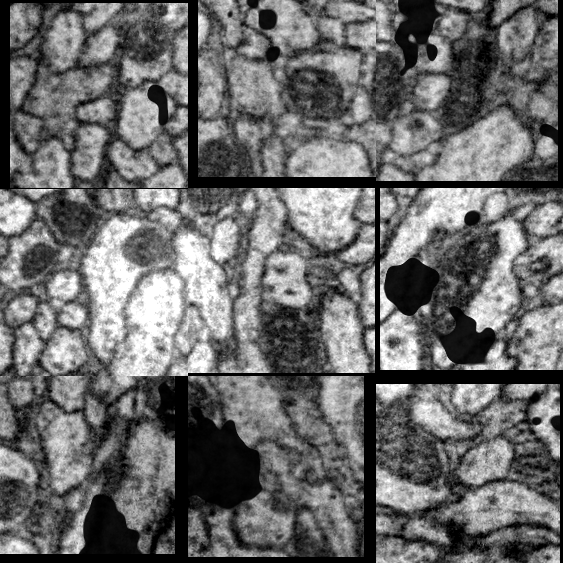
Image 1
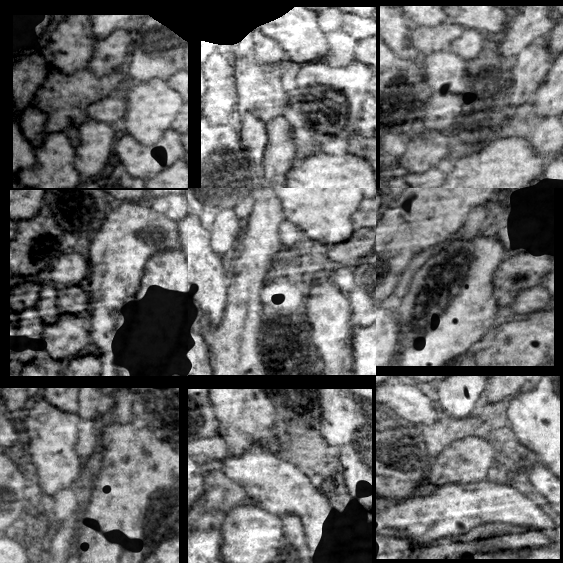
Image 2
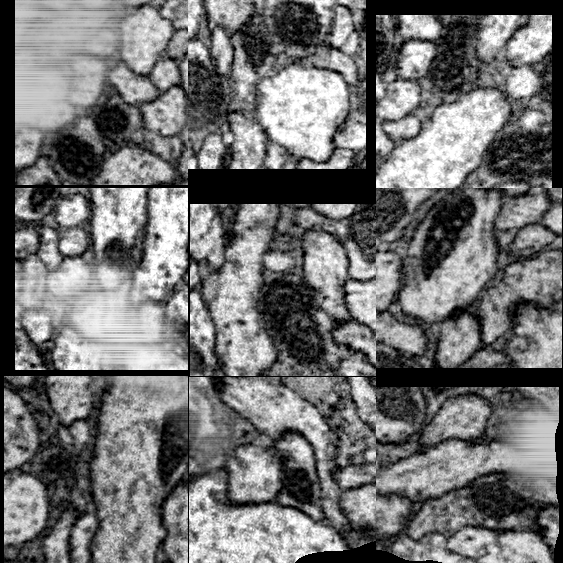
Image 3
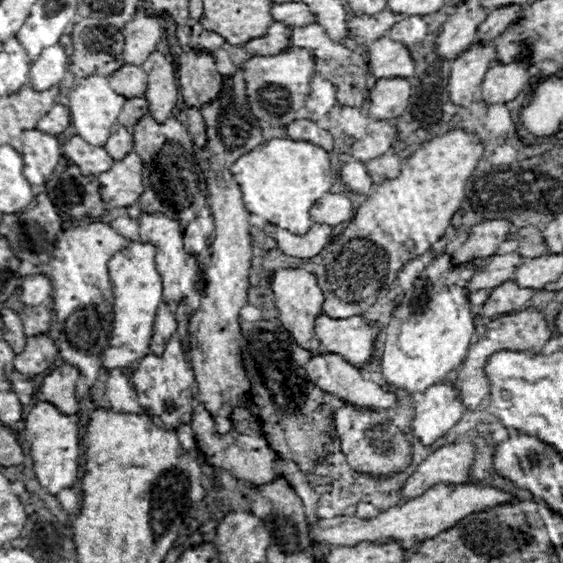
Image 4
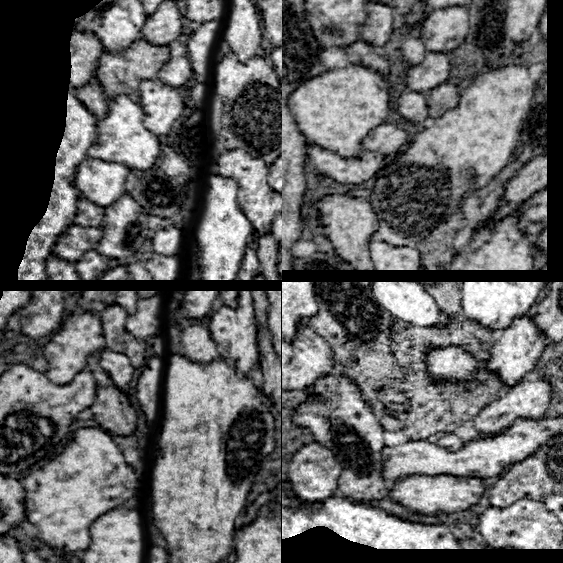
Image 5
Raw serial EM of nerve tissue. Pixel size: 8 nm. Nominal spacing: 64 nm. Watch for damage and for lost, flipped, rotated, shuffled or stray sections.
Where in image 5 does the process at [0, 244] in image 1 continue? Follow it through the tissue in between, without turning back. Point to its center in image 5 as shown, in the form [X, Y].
[90, 216]

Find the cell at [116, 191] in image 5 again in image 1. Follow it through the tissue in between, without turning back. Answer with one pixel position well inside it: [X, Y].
[8, 214]

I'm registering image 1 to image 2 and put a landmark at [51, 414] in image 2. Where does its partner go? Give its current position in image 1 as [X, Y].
[58, 410]

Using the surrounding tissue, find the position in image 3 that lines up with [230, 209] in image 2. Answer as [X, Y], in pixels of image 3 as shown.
[215, 135]

